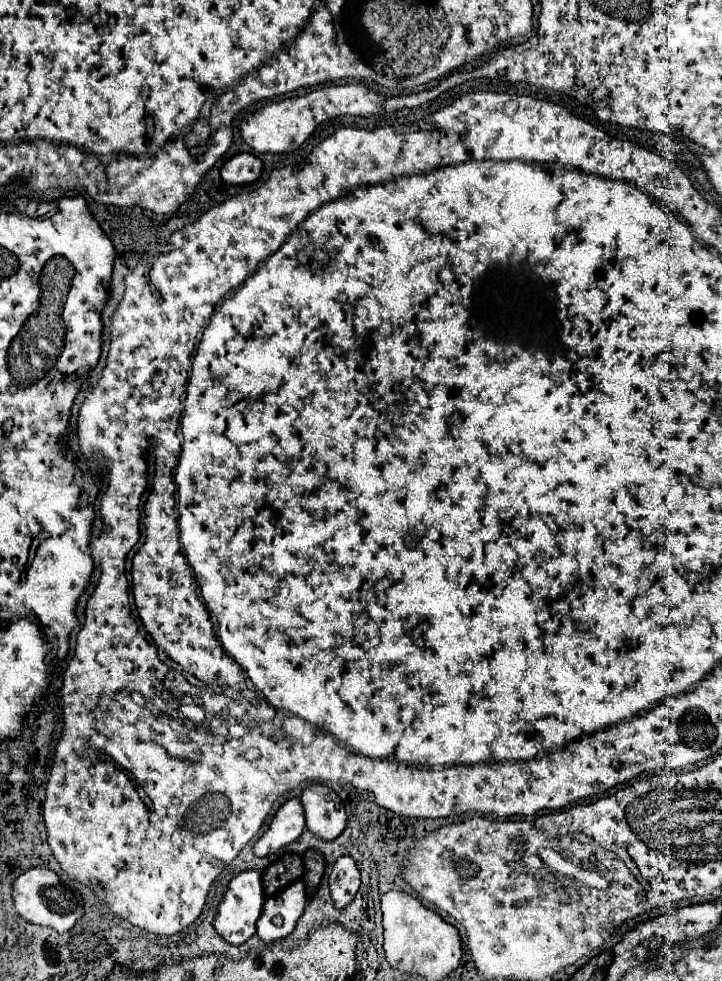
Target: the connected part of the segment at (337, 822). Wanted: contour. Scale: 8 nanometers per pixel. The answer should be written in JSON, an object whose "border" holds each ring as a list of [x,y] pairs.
{"border":[[[323,784],[307,786],[301,794],[305,826],[321,840],[335,840],[347,826],[347,814],[341,798]]]}

